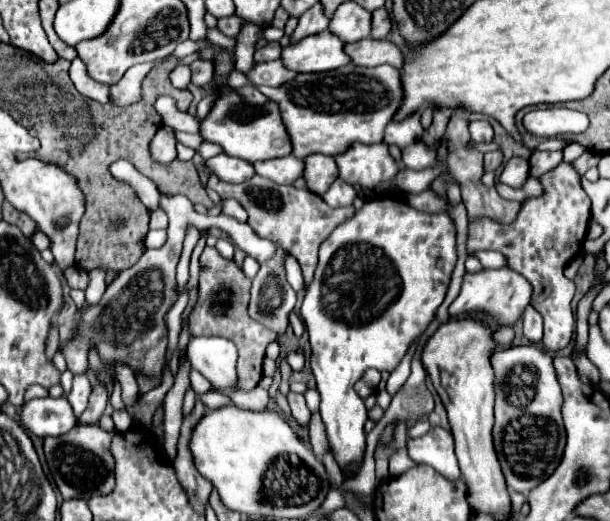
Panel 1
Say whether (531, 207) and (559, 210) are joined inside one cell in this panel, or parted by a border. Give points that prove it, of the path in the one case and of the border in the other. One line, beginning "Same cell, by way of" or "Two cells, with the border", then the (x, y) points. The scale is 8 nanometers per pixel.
Same cell, by way of (561, 224)

